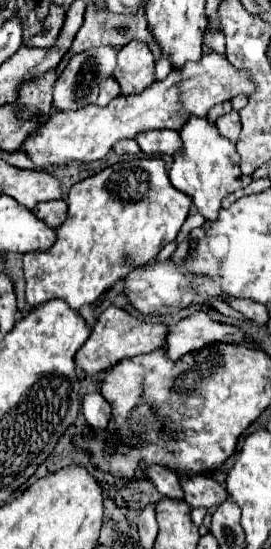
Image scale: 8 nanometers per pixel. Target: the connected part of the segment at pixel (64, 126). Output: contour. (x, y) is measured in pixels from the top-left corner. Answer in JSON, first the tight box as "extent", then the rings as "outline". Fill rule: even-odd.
{"extent":[23,52,253,168],"outline":[[[205,52],[199,62],[187,62],[181,68],[171,70],[171,74],[147,86],[141,94],[119,94],[107,106],[89,104],[81,110],[53,112],[51,118],[25,140],[23,150],[31,156],[37,168],[63,166],[71,160],[93,162],[105,158],[115,142],[137,138],[141,132],[149,130],[181,130],[185,122],[193,116],[205,118],[209,108],[225,102],[237,94],[251,94],[253,80],[231,66],[231,62],[215,52]]]}

